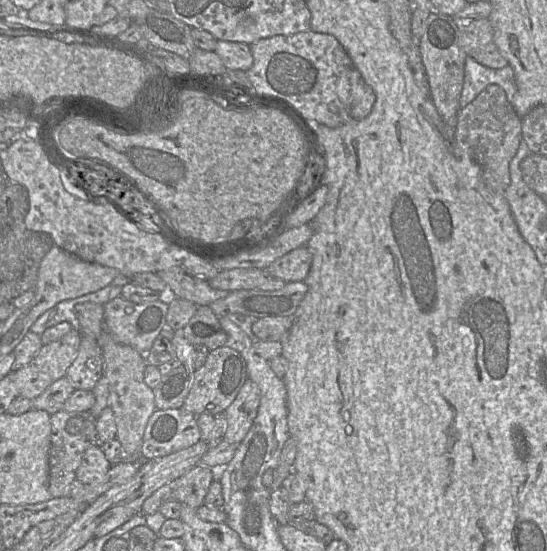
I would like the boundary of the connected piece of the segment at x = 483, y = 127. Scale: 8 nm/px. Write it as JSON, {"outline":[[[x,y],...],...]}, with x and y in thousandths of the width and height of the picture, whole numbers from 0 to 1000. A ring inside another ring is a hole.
{"outline":[[[909,152],[888,156],[872,176],[843,196],[837,205],[832,250],[837,265],[878,303],[879,316],[888,336],[901,347],[921,352],[932,334],[931,298],[945,276],[954,254],[954,212],[940,200],[929,183],[925,169]]]}

